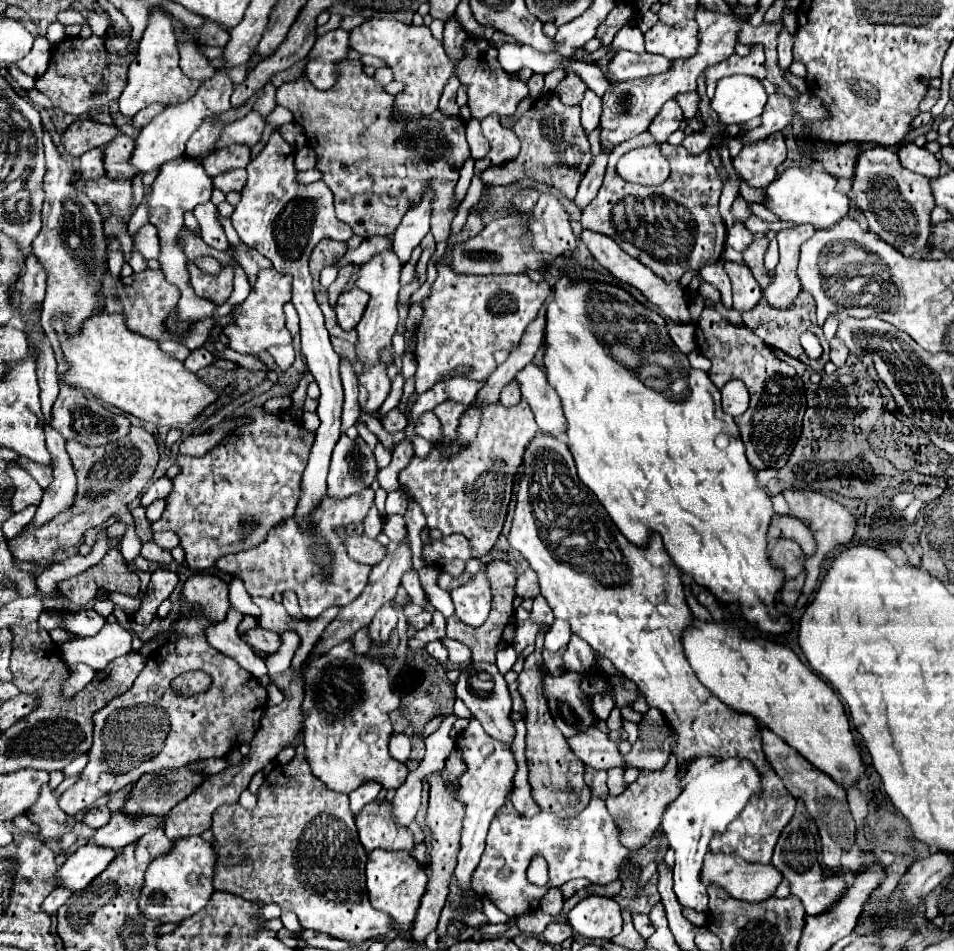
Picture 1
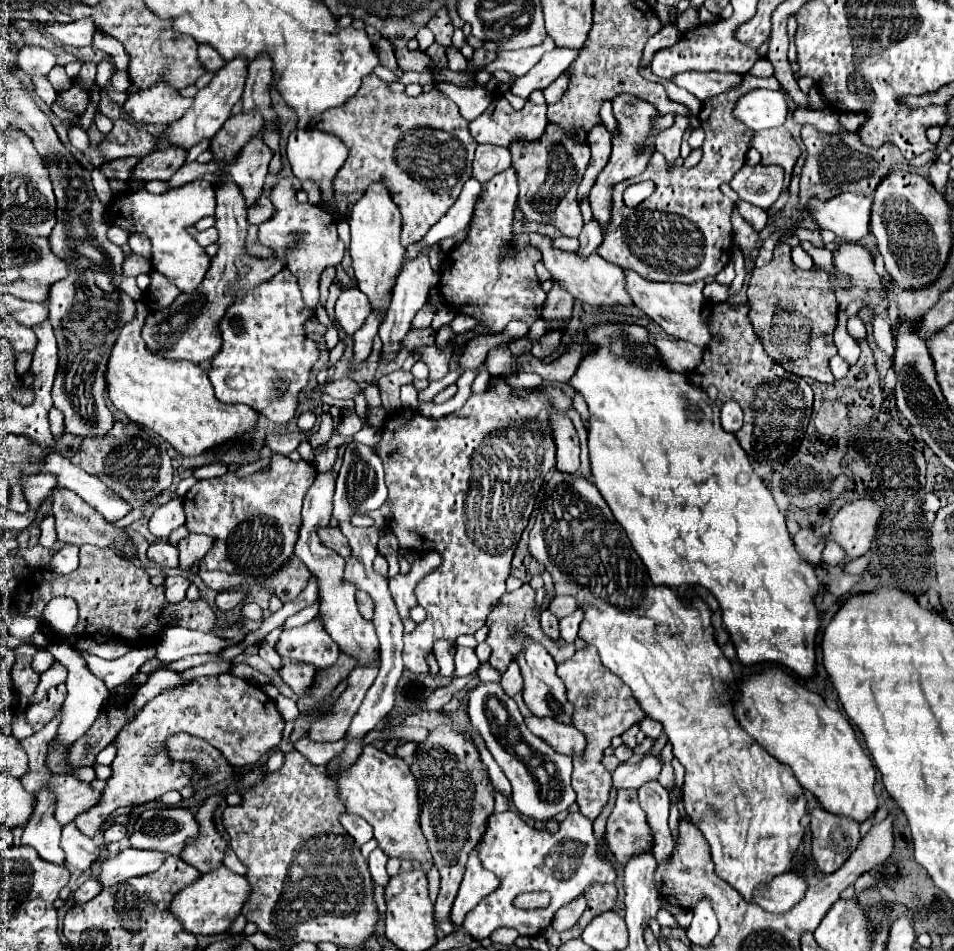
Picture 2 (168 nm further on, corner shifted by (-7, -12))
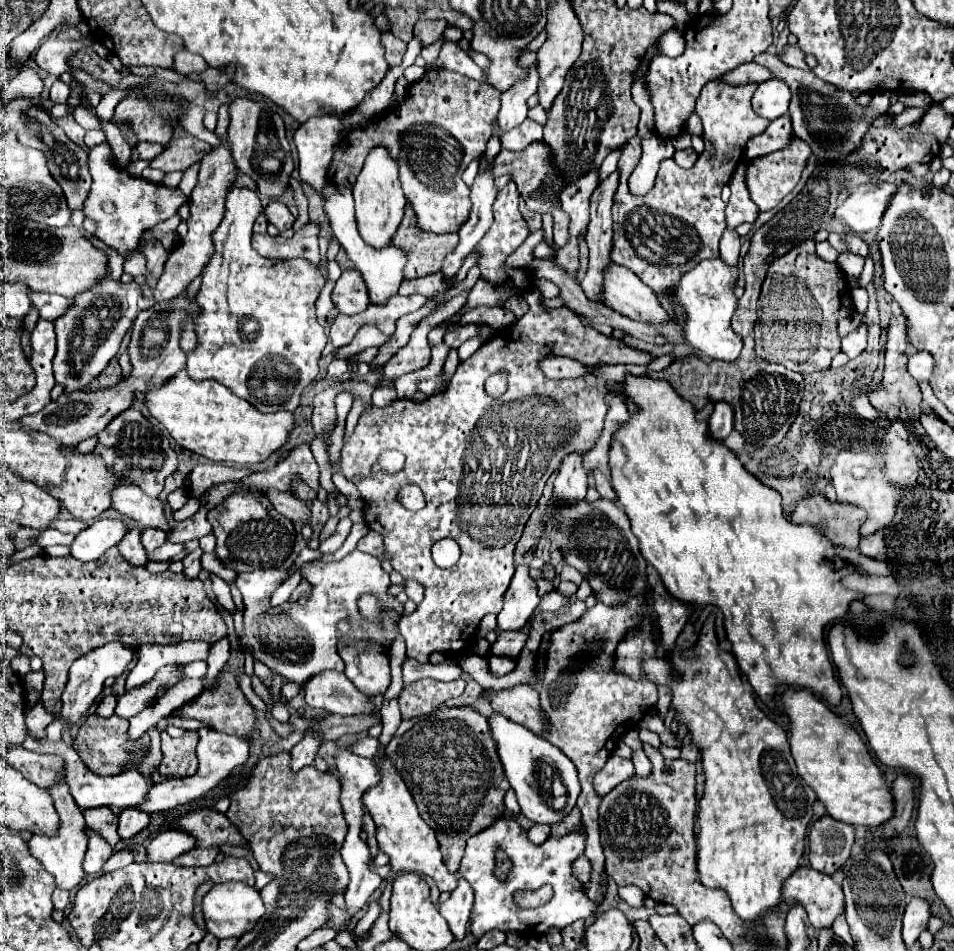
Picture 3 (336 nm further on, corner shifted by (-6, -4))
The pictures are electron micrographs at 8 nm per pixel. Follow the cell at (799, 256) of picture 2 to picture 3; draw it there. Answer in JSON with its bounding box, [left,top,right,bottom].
[816,242,838,262]

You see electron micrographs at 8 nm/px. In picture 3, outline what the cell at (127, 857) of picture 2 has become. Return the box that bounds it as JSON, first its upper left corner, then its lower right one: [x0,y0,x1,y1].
[146,830,196,862]

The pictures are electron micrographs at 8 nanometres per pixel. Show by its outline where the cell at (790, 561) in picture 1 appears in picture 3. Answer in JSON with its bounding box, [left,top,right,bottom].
[790,494,866,550]

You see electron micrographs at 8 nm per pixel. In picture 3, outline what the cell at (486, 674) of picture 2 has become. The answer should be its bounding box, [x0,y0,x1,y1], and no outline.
[490,656,516,676]

